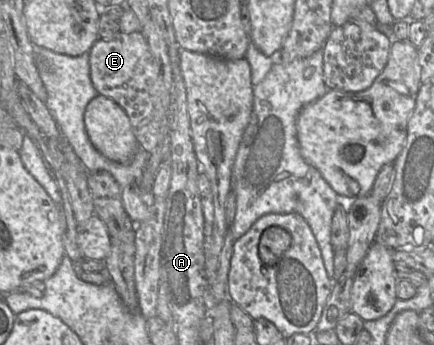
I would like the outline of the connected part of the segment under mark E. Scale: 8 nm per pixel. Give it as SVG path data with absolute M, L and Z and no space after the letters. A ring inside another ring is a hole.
M118 32L111 39L98 38L89 52L93 86L100 95L113 99L125 110L139 145L146 152L152 152L168 137L171 92L163 82L143 33Z

